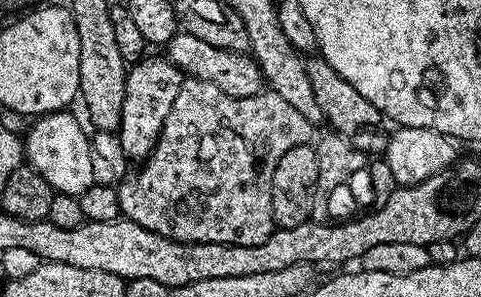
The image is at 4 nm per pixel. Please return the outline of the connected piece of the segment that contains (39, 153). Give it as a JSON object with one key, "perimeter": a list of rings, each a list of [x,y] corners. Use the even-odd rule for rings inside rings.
{"perimeter":[[[71,112],[45,114],[25,134],[25,158],[34,170],[61,194],[81,195],[95,184],[93,180],[93,147],[83,126]]]}

